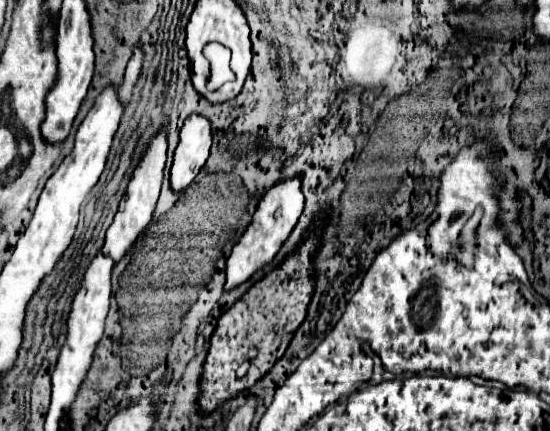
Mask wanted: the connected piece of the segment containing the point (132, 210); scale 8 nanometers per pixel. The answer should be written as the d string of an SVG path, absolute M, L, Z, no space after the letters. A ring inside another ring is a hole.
M161 130L153 140L149 150L145 152L143 160L139 162L137 170L133 172L133 178L127 186L127 192L121 200L119 212L113 220L113 224L107 230L107 238L103 244L103 254L109 256L113 262L119 262L135 244L135 240L139 238L139 234L143 234L143 230L149 228L155 206L157 206L157 198L159 198L159 190L161 190L161 180L163 180L163 168L165 168L165 152L167 152L167 136L165 130Z

